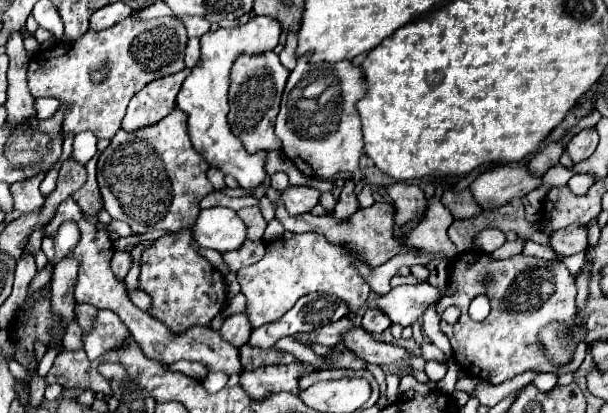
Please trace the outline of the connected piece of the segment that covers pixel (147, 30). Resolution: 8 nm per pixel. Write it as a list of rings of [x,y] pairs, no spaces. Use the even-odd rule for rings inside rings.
[[[129,17],[103,31],[91,29],[75,43],[57,43],[51,49],[39,51],[27,71],[29,91],[33,97],[57,97],[67,107],[61,125],[65,135],[91,131],[95,137],[111,139],[121,127],[129,99],[141,87],[153,79],[185,69],[185,45],[185,25],[177,17],[157,17],[149,21]],[[101,67],[109,69],[109,77],[95,85],[89,81],[89,73]]]

